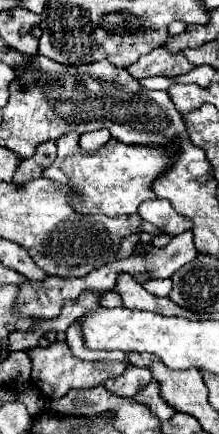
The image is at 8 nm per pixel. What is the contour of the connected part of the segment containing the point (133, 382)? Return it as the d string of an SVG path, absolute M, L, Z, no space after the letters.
M127 365L125 373L115 377L115 379L109 379L105 383L105 387L117 395L123 395L123 397L135 397L135 393L139 389L143 389L145 385L149 383L149 369L139 369L135 365Z

